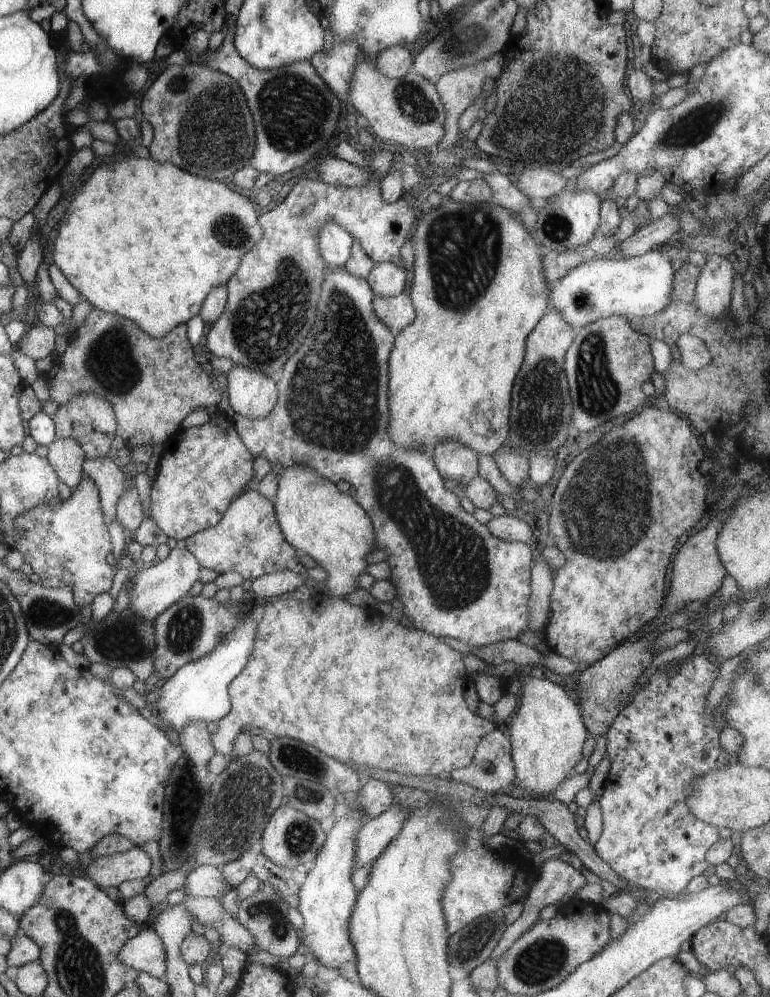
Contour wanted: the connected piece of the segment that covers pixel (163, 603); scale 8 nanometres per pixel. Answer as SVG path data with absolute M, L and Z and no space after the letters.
M185 547L172 548L164 560L156 560L148 568L135 573L128 588L131 592L127 592L128 598L131 598L128 609L143 620L153 620L188 592L193 582L198 579L199 567L197 559Z

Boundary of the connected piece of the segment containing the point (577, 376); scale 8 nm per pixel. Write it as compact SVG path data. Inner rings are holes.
M611 315L579 327L573 335L564 356L564 369L573 408L571 422L579 431L591 430L621 414L631 414L635 412L635 408L644 406L645 400L648 400L641 392L641 384L649 381L649 375L653 370L649 338L634 330L630 323L624 316Z

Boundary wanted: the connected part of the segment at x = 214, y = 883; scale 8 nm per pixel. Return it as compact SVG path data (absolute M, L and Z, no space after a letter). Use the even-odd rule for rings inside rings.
M199 865L183 878L185 895L192 897L221 897L226 892L221 871L211 865Z

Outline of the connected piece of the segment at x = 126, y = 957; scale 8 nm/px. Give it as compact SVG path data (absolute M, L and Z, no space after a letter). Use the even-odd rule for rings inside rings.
M145 927L134 937L126 940L117 951L116 957L127 968L135 970L135 972L163 979L164 946L154 930L148 930Z

